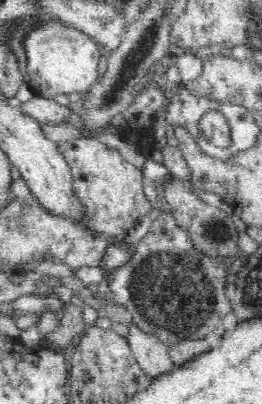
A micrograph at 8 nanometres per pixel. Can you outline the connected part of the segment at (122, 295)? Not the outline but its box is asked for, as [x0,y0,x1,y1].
[105,208,232,348]

